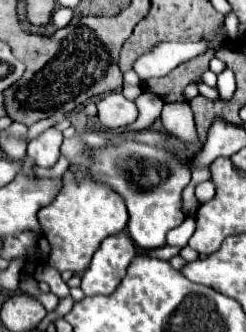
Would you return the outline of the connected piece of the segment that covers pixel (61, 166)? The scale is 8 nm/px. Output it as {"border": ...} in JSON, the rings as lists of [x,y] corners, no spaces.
{"border":[[[63,155],[60,156],[56,164],[48,169],[35,166],[34,173],[40,178],[61,177],[68,168],[68,161]]]}

